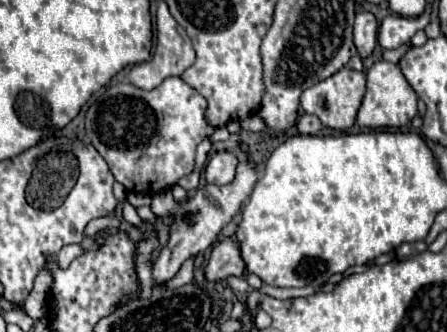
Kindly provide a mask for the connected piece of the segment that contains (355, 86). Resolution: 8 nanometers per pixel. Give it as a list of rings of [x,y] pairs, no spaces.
[[[345,66],[339,72],[335,72],[331,78],[307,88],[301,96],[301,108],[303,112],[317,116],[325,126],[333,130],[347,130],[355,124],[355,116],[363,100],[363,92],[365,92],[365,74]]]

